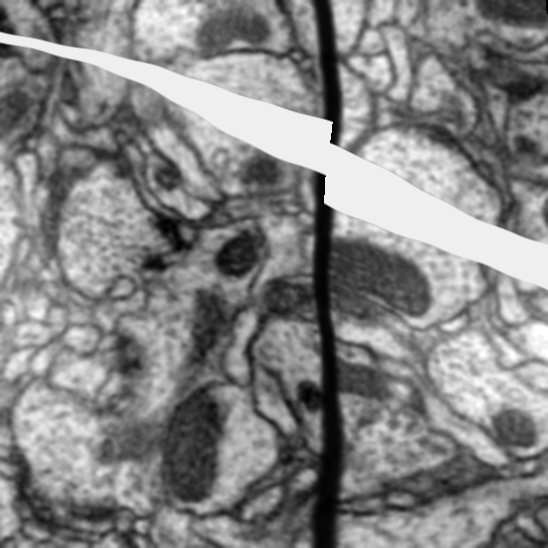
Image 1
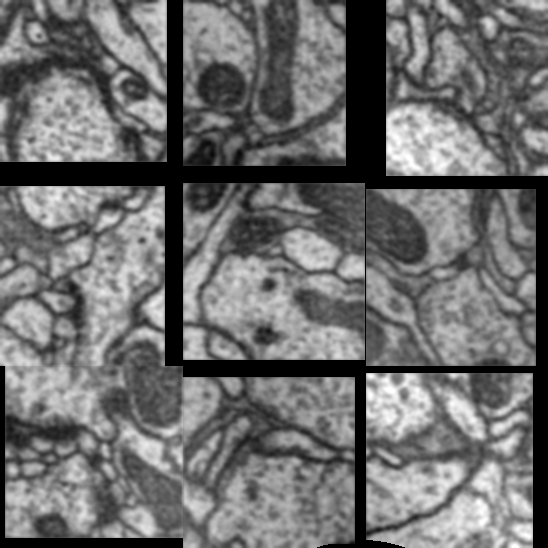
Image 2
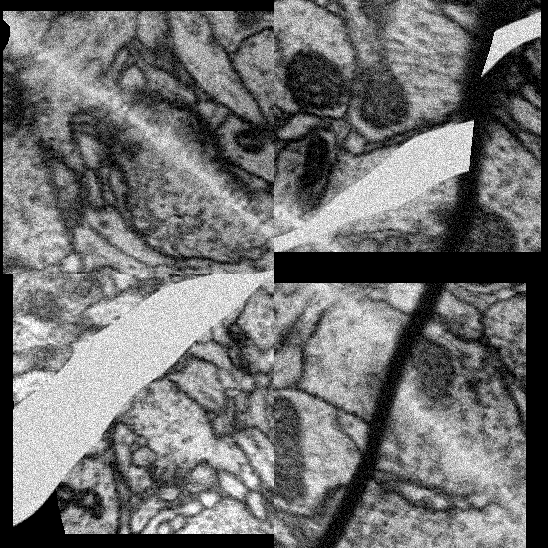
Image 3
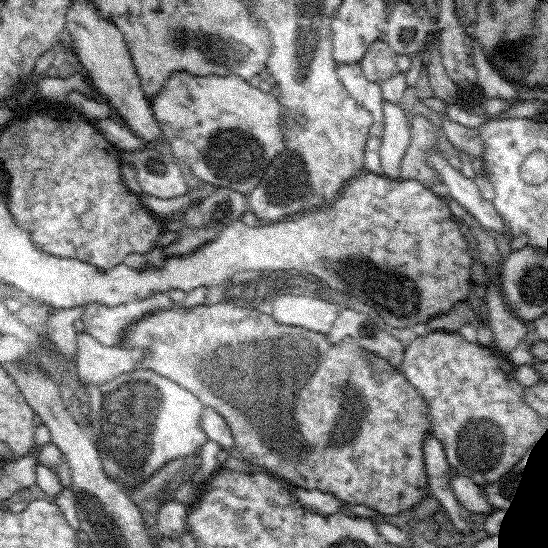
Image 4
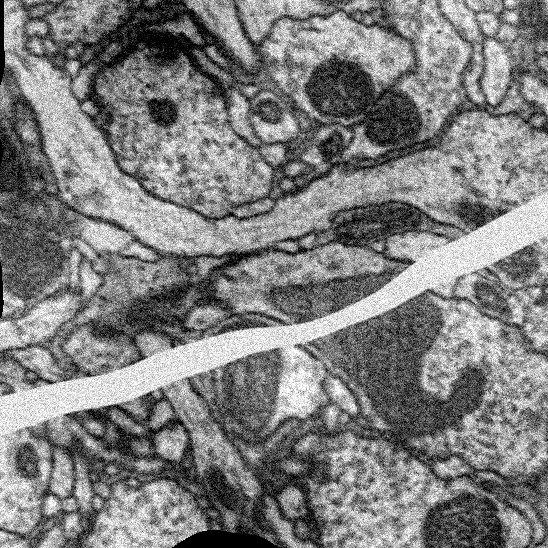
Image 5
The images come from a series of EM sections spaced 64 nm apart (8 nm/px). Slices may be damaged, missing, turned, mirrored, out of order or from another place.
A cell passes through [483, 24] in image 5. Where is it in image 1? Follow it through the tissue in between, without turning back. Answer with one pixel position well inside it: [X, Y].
[408, 9]

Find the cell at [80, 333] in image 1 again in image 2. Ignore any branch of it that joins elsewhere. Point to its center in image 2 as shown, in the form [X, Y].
[24, 281]

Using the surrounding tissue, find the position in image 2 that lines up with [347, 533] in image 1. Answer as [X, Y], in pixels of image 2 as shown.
[344, 480]

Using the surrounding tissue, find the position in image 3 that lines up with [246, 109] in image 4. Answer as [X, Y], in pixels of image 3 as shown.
[318, 29]

